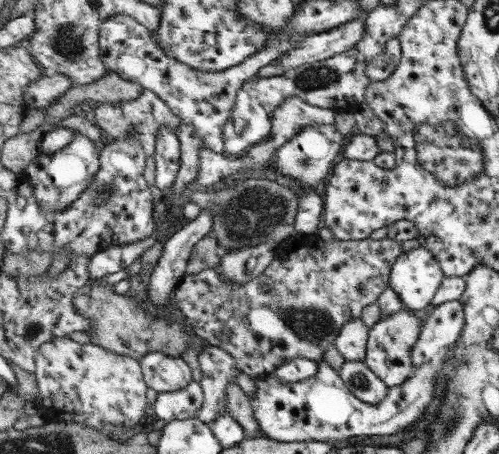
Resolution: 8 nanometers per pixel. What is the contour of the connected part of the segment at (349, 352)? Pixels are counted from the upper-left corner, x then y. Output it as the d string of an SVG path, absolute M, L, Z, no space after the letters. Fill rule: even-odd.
M361 318L343 326L336 340L336 348L346 361L365 360L370 331L370 327Z

